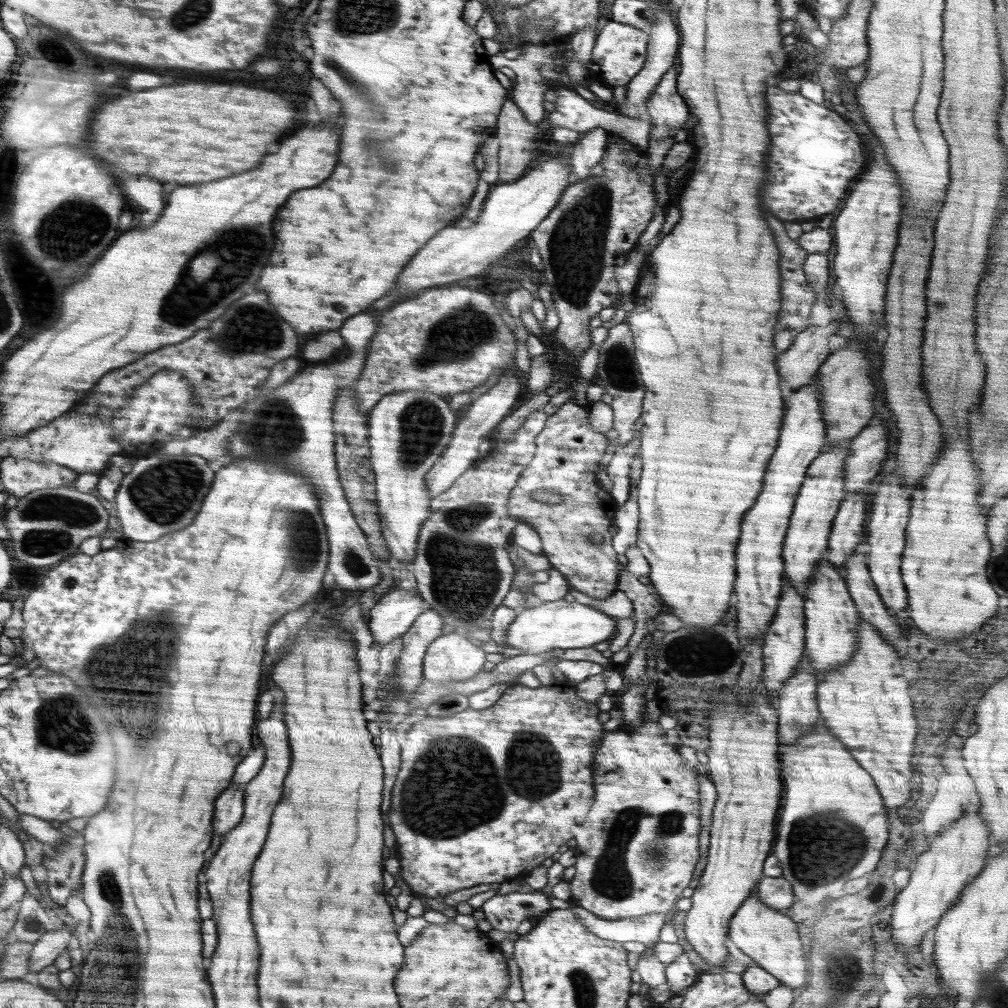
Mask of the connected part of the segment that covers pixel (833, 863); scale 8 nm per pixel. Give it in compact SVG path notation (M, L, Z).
M819 723L812 732L806 732L806 736L783 748L788 748L780 751L784 804L776 825L778 834L772 854L780 862L782 877L792 886L794 900L804 906L816 906L828 898L844 896L842 888L846 878L863 877L878 866L890 830L888 814L873 778L858 766L858 762L848 754L848 750L844 750L844 746L840 746L840 742L836 742L836 738L832 738L830 732L824 730L824 724Z

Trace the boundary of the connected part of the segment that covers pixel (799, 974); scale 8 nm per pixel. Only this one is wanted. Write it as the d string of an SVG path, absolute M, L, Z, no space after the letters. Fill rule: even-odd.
M756 892L748 896L728 924L727 936L754 963L780 980L780 984L798 988L806 982L806 963L802 951L800 928L780 911L760 902Z

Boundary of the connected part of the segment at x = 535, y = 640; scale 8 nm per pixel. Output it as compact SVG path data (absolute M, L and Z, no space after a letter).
M560 599L521 610L508 626L504 641L506 646L534 654L552 651L554 648L586 648L611 640L616 634L616 622L616 617L608 616L593 606Z

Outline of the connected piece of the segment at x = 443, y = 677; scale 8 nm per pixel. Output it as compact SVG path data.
M455 631L434 639L423 660L423 680L444 685L466 680L482 671L486 652L467 634Z

